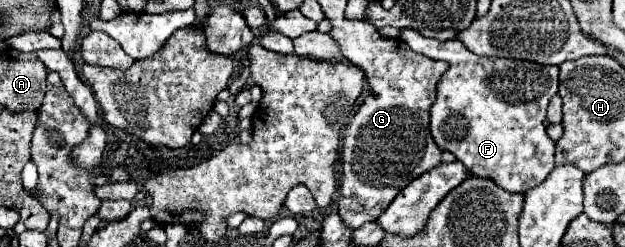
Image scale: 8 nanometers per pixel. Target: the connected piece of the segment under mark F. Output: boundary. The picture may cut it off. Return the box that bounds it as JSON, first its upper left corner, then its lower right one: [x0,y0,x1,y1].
[401,29,559,193]

